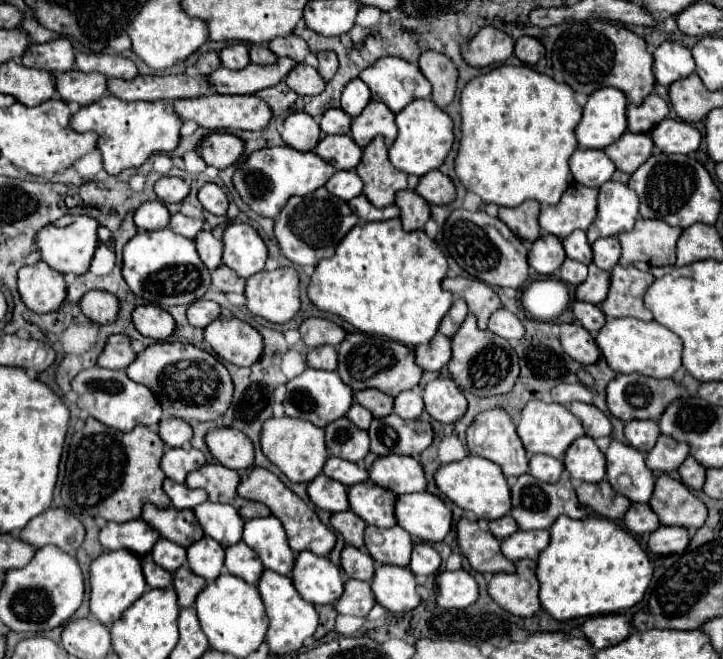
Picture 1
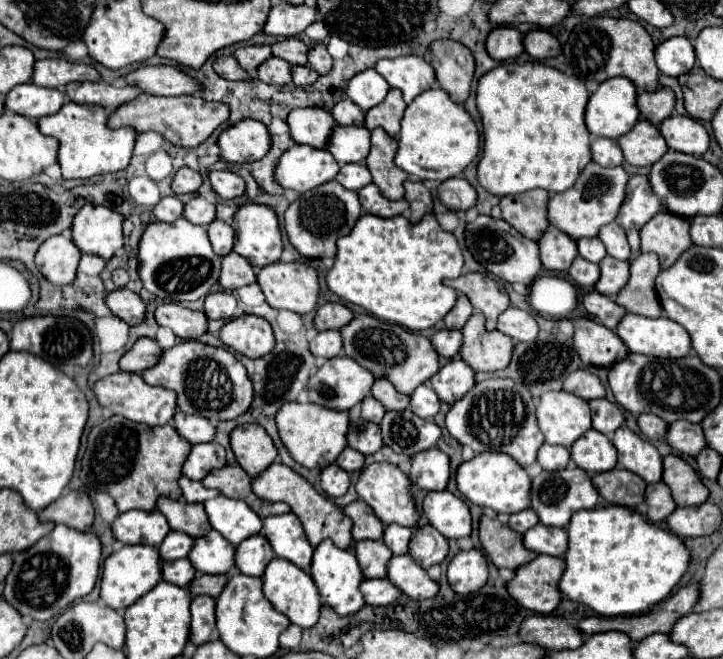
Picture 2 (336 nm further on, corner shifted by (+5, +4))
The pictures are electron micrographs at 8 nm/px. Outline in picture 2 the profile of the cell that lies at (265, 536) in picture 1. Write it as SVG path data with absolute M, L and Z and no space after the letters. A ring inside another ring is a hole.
M294 513L266 517L264 519L264 535L268 537L276 557L288 559L294 565L298 565L300 569L304 569L304 565L306 565L304 571L308 571L314 549L308 543L304 527Z

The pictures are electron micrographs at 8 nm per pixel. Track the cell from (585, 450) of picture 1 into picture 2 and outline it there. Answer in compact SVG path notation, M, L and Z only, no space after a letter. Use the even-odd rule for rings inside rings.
M596 429L586 431L574 445L572 445L572 459L578 467L588 473L610 471L618 463L614 443Z

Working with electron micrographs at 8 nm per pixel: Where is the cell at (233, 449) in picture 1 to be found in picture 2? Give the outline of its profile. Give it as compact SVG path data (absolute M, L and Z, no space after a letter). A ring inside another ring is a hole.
M244 423L236 427L230 435L230 445L240 467L250 477L258 477L278 457L272 439L266 435L264 427L256 423Z

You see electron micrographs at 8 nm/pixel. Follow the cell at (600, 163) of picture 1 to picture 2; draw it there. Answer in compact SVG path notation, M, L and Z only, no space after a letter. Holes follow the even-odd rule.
M594 139L592 161L596 161L602 167L614 167L614 165L622 165L624 155L620 151L620 145L614 139Z

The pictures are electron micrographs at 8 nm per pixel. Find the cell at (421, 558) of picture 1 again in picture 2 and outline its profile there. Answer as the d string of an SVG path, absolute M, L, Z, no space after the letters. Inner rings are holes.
M432 525L418 527L410 541L410 555L424 569L428 569L430 565L438 565L448 555L448 539L442 533L438 533ZM416 533L418 533L418 537L416 537Z

